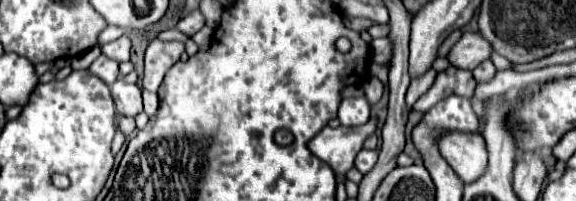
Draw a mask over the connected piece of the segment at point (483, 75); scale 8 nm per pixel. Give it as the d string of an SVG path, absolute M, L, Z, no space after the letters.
M485 60L485 62L481 62L481 64L473 70L473 78L475 78L477 82L489 82L489 80L495 76L495 72L497 72L497 68L493 66L493 62L491 62L491 60Z

